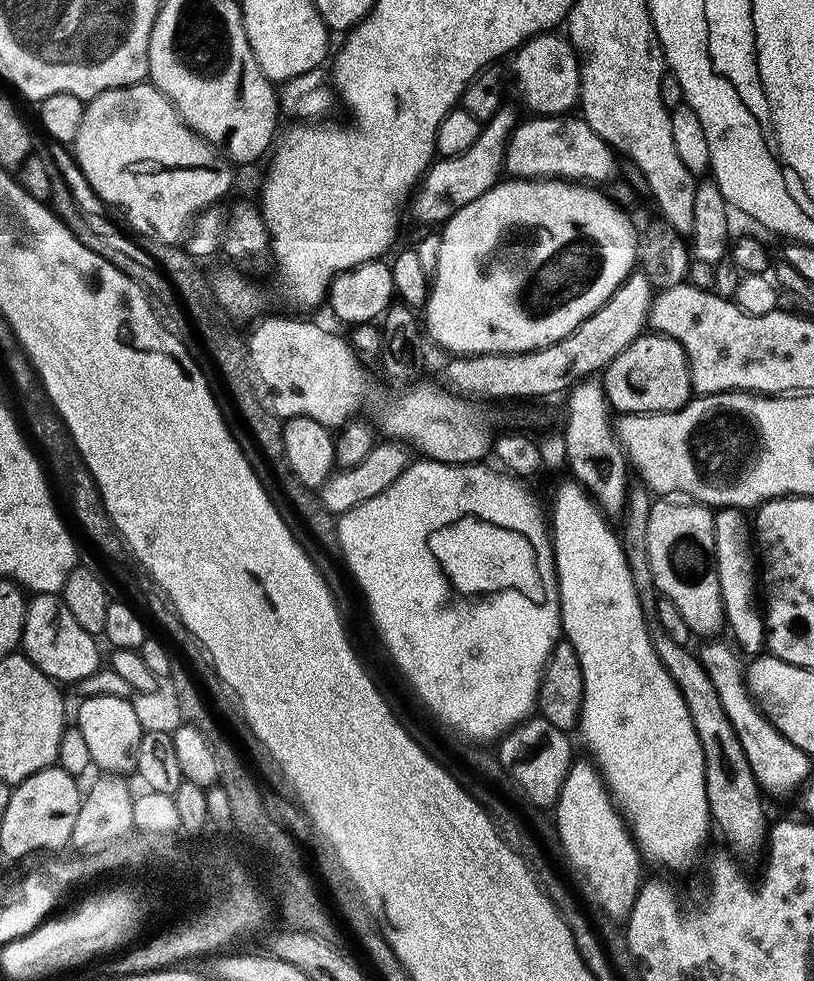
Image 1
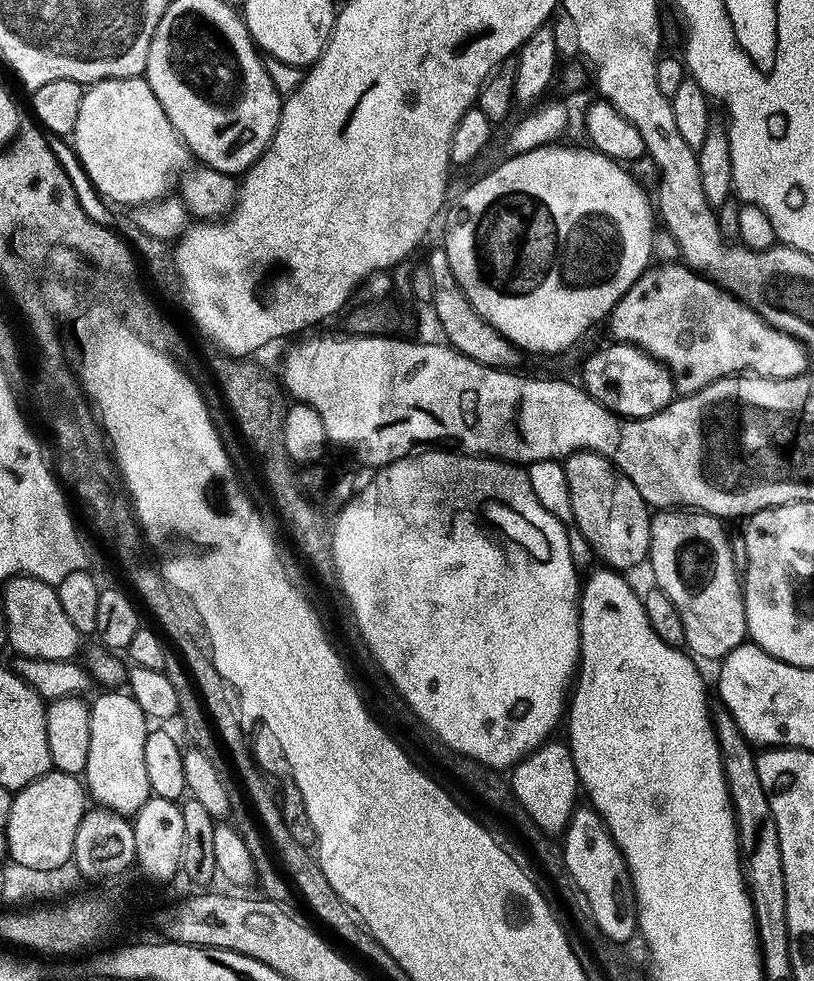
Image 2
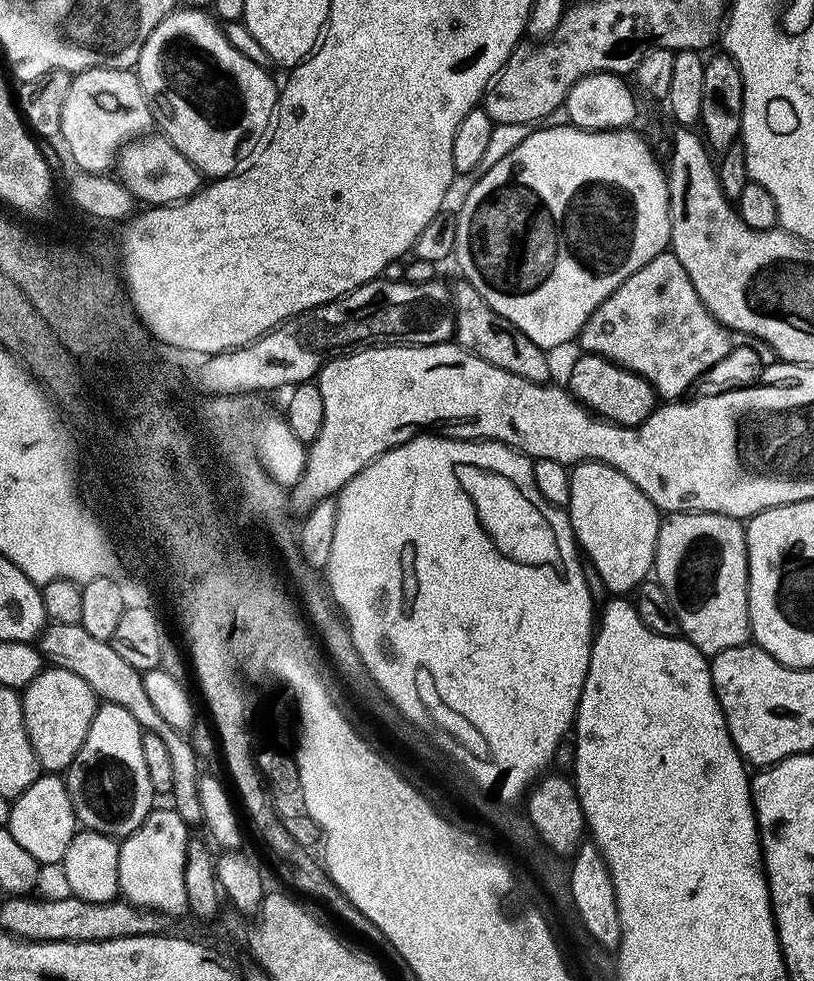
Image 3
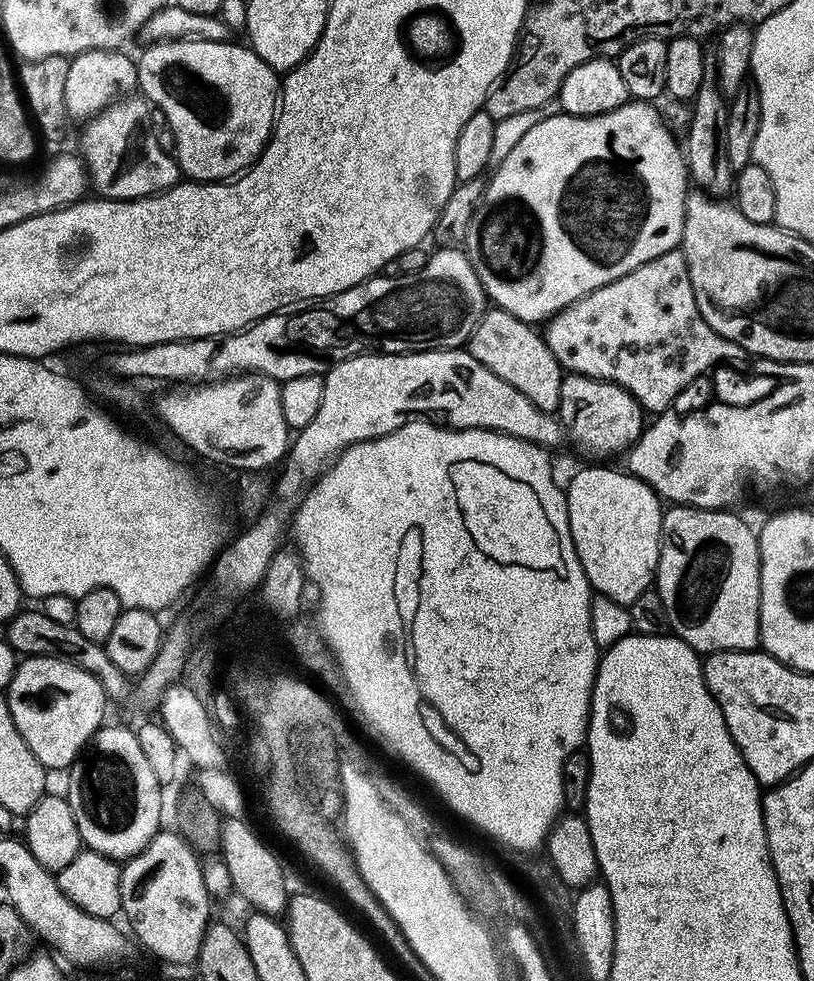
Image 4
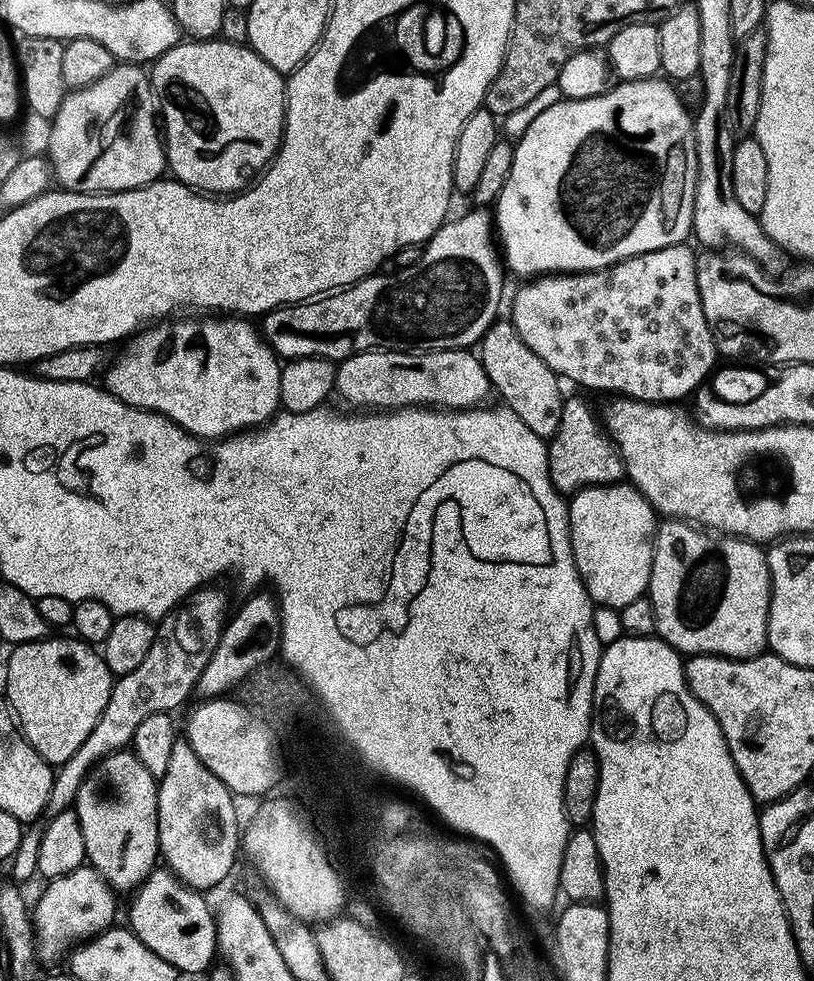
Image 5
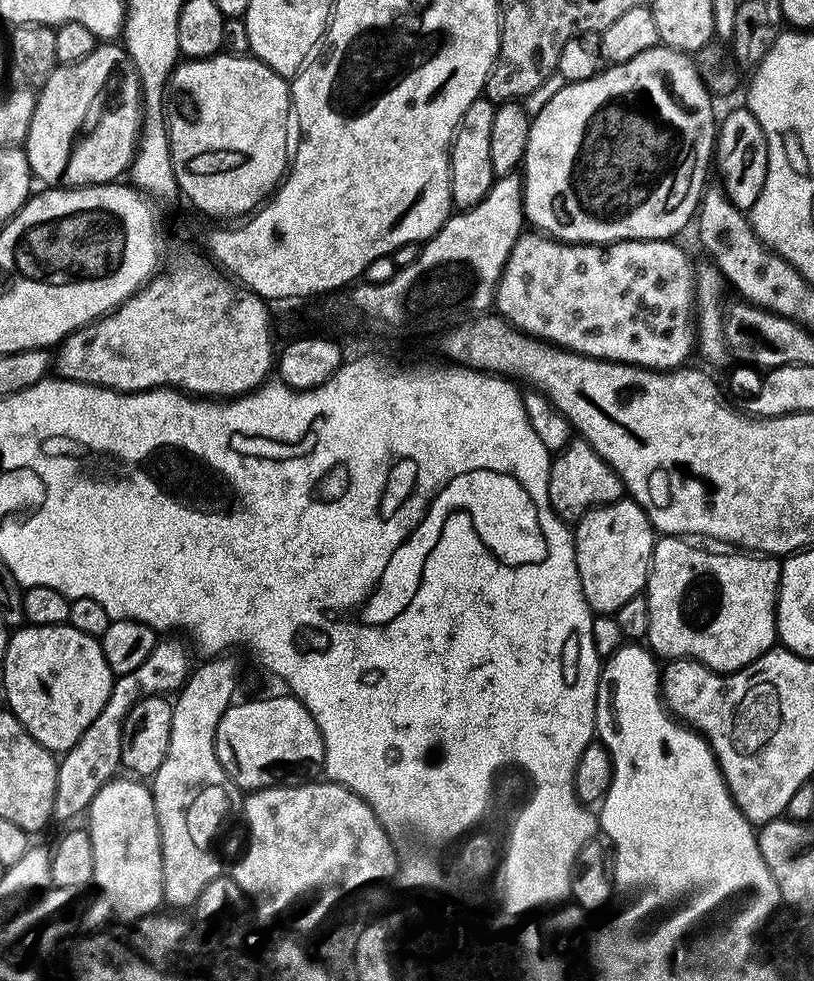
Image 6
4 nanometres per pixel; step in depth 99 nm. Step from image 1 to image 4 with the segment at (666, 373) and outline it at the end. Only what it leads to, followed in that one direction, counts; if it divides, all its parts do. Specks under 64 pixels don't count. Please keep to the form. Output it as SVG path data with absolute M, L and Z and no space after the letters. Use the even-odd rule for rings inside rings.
M577 372L563 377L558 416L560 416L560 424L564 427L569 442L576 447L576 452L580 456L612 456L615 452L621 451L620 453L623 453L629 445L639 440L640 433L646 427L644 409L640 407L640 403L625 388L609 380L590 378Z

